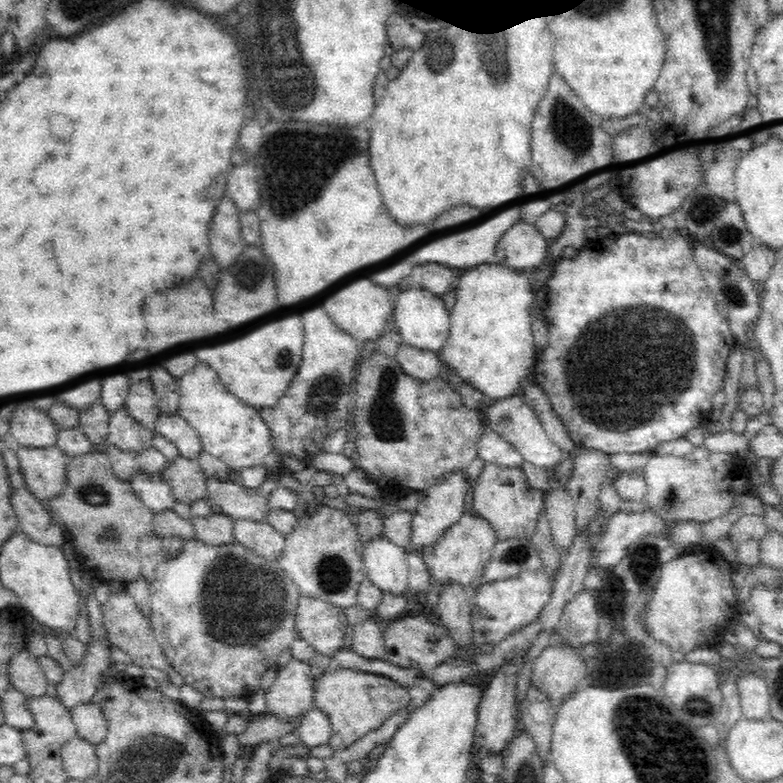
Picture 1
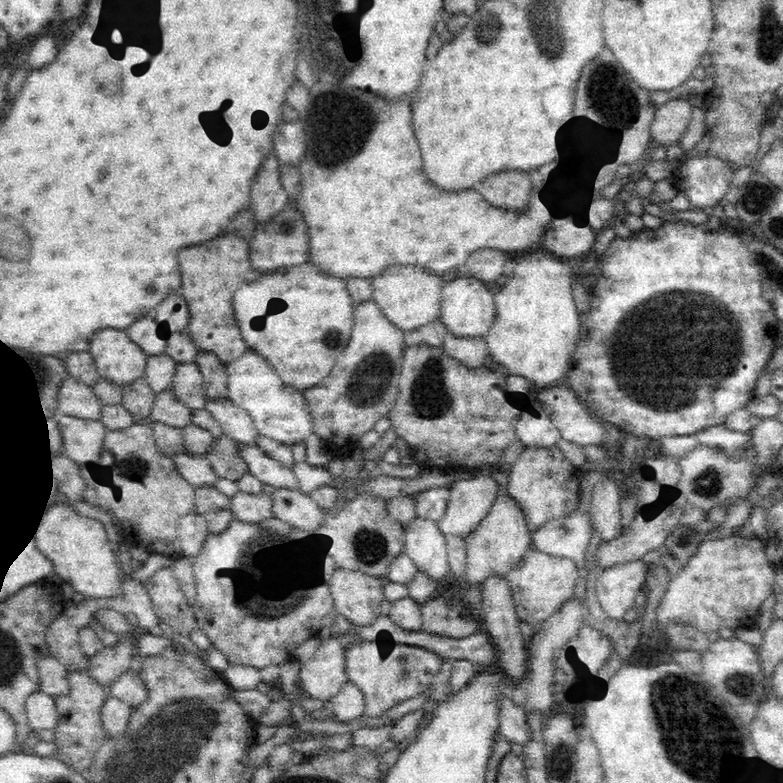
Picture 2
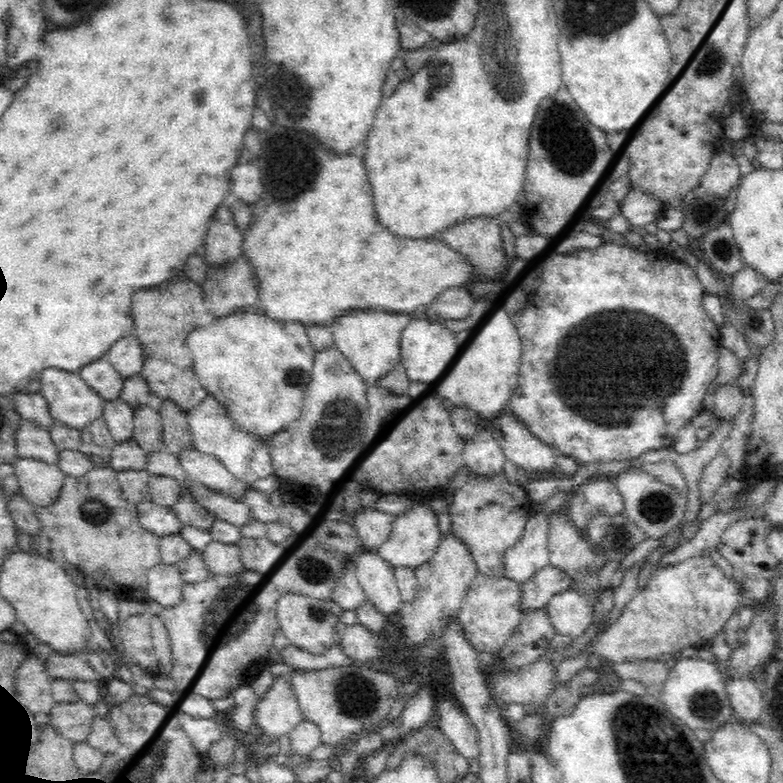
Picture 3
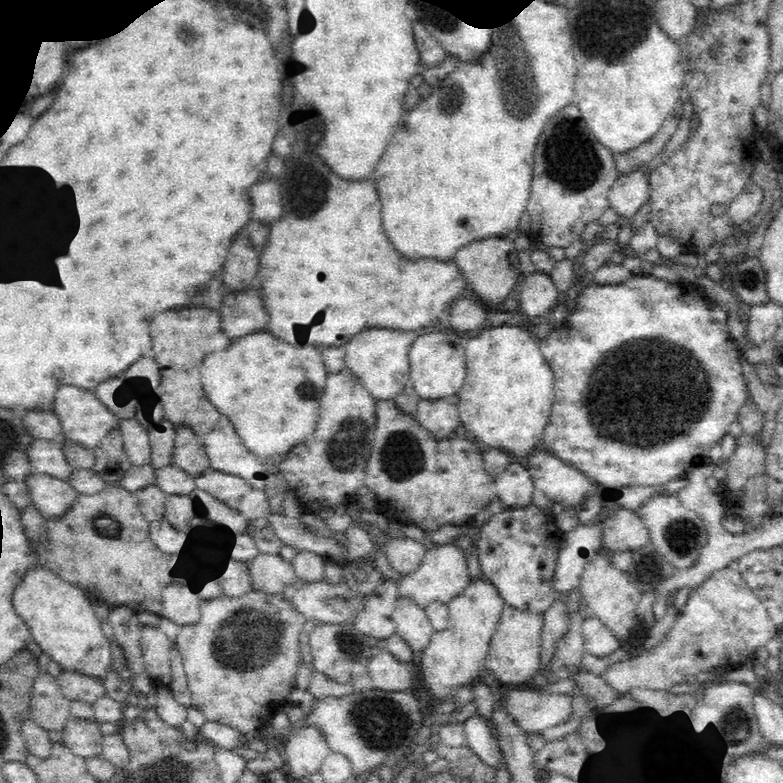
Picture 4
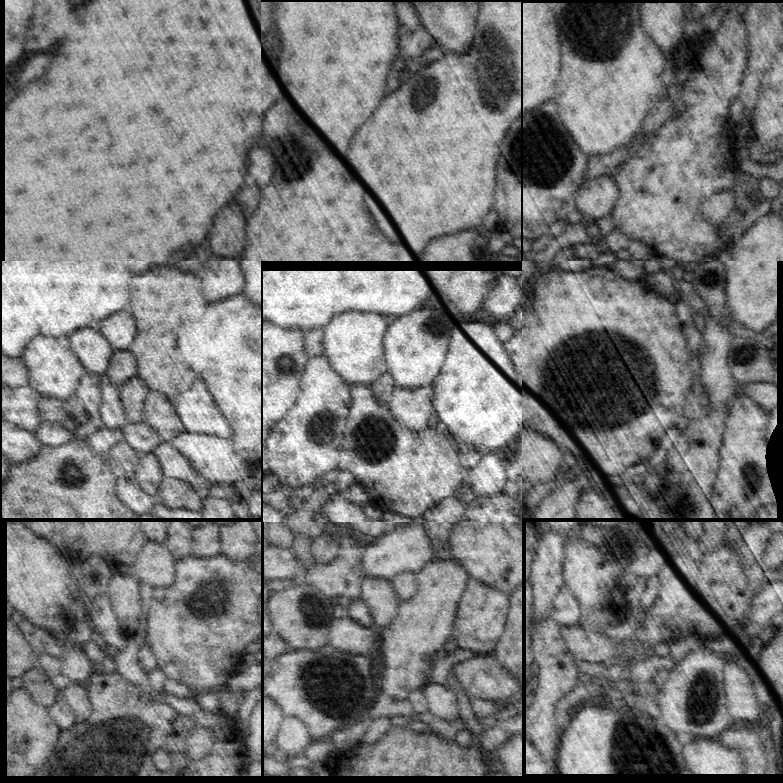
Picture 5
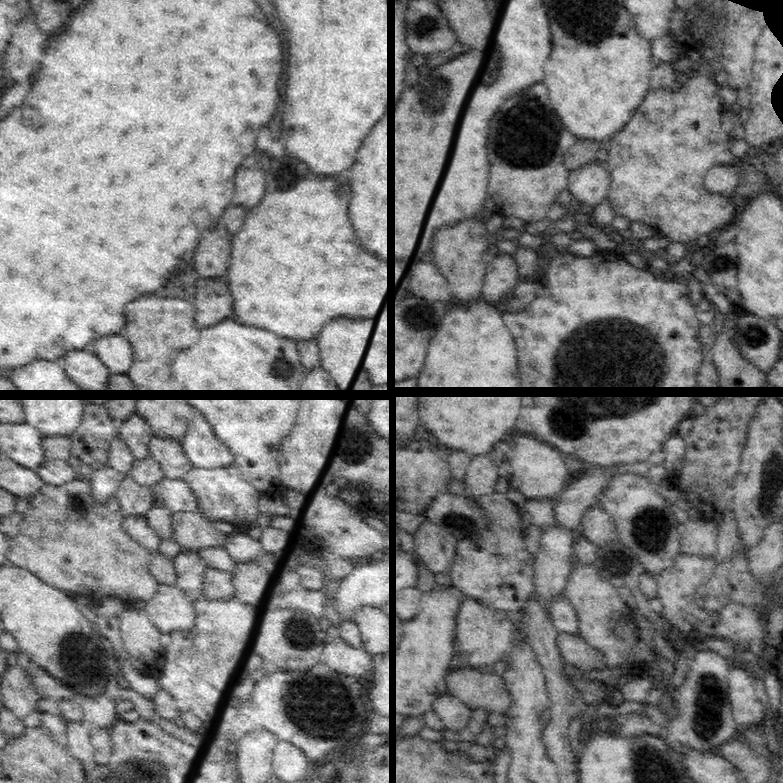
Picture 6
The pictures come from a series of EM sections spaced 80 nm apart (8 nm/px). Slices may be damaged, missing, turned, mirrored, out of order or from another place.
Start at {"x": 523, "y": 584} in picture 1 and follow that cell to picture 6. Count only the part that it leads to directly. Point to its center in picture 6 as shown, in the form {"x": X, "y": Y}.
{"x": 483, "y": 635}

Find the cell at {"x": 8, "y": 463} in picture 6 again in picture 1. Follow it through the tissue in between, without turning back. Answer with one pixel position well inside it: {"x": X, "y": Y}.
{"x": 43, "y": 469}

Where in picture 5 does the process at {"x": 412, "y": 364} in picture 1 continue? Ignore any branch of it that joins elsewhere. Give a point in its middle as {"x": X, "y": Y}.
{"x": 411, "y": 410}

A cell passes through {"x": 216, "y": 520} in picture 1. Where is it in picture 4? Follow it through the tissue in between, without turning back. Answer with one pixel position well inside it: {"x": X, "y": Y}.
{"x": 233, "y": 578}

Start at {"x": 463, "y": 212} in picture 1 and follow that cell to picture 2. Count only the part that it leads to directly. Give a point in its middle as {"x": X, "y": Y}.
{"x": 513, "y": 193}

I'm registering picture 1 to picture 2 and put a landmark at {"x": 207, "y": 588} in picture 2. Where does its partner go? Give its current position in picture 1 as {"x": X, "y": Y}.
{"x": 166, "y": 618}

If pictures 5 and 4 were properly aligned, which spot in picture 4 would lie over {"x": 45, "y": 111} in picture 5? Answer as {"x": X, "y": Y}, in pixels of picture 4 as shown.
{"x": 49, "y": 158}

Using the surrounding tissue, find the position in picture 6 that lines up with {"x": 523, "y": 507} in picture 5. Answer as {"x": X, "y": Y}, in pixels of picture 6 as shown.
{"x": 529, "y": 517}

